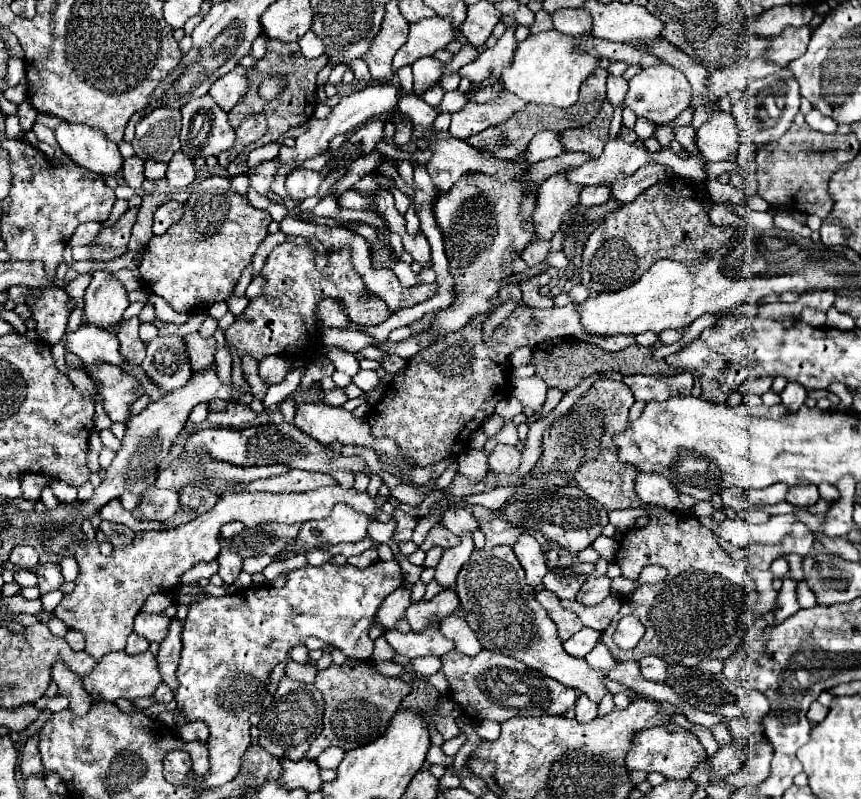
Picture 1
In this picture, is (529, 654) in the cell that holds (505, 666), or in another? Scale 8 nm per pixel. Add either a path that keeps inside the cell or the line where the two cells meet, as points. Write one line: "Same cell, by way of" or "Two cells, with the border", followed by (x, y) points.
Two cells, with the border (483, 649), (511, 656), (523, 662), (528, 668), (538, 670), (544, 676), (548, 676), (548, 678), (564, 684), (564, 686), (575, 688), (577, 691)

